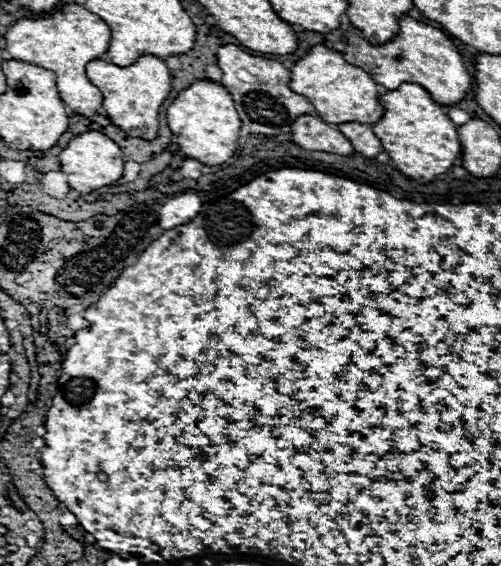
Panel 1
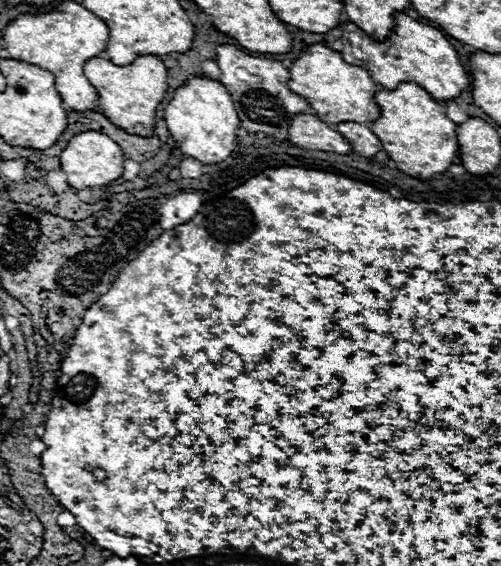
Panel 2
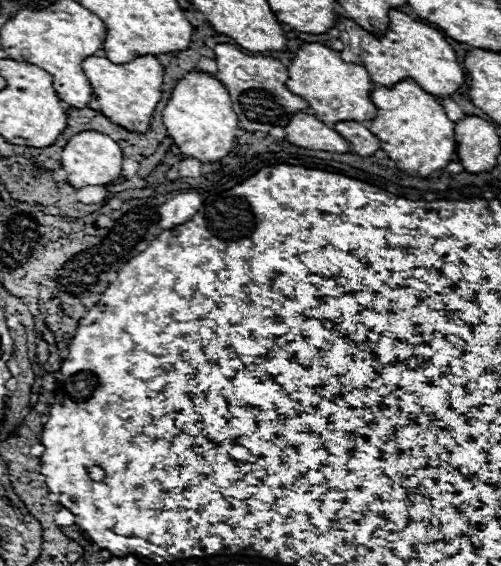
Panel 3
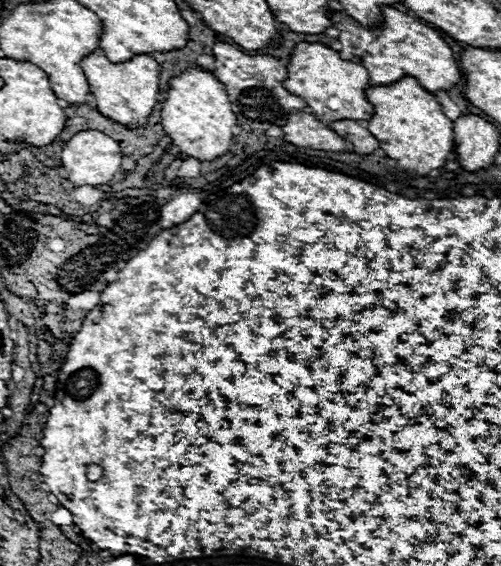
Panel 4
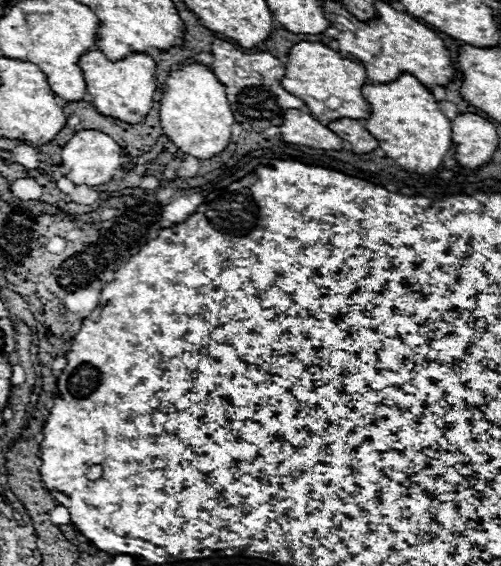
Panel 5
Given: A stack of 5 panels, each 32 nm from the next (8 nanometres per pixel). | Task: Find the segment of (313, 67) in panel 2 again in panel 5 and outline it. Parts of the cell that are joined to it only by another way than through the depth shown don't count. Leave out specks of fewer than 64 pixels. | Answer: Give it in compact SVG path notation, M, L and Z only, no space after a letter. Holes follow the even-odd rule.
M300 42L296 44L286 62L286 76L282 80L282 86L302 98L310 112L314 114L316 120L320 122L330 122L338 120L342 116L350 116L352 120L366 120L370 116L370 104L366 104L362 96L362 86L368 82L366 70L348 60L342 58L336 50L320 44L320 42Z

